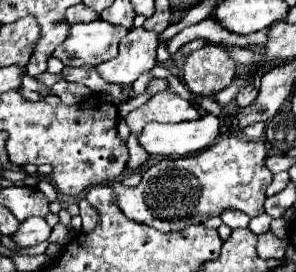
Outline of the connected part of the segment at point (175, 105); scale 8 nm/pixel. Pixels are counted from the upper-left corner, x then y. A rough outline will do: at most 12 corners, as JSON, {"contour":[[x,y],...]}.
{"contour":[[171,90],[127,114],[133,134],[147,122],[197,120],[191,102]]}

